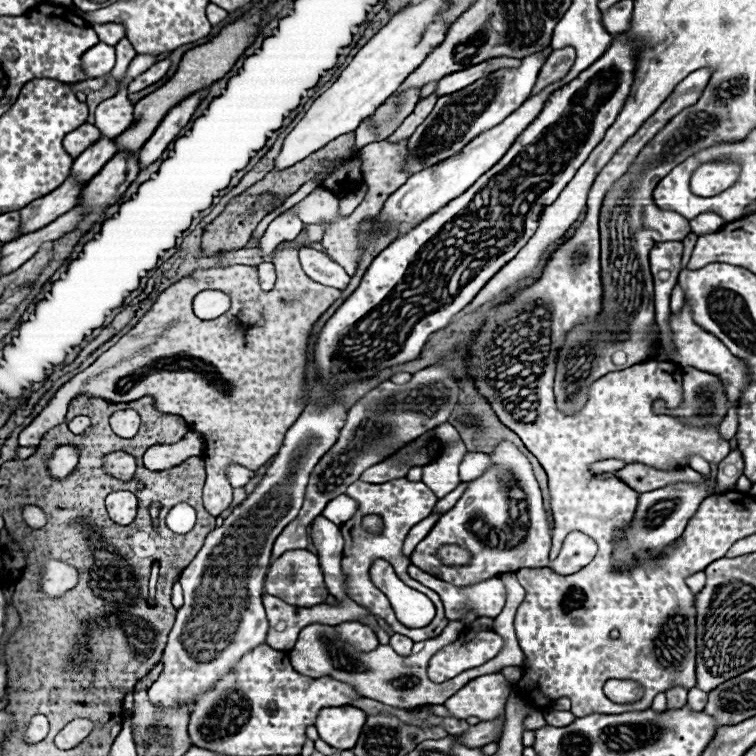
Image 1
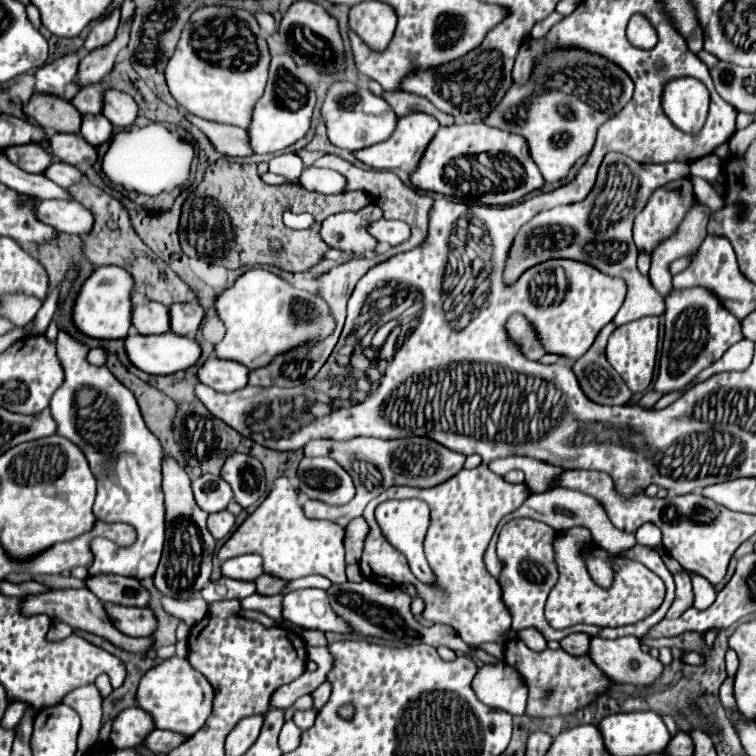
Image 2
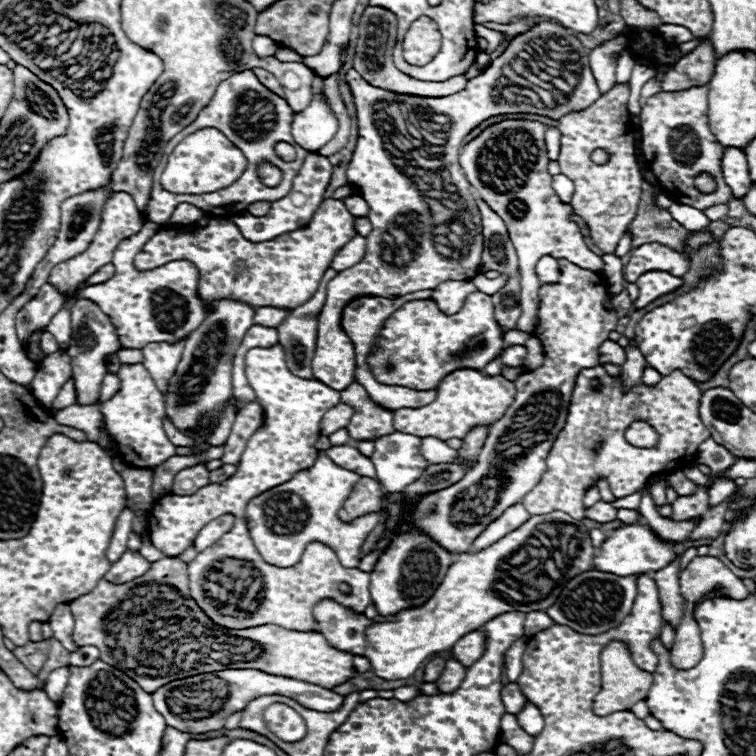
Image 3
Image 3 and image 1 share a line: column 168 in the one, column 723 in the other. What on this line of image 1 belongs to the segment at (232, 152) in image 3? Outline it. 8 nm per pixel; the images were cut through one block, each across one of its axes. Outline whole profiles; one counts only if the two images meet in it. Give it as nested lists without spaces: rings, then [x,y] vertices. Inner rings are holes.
[[[720,158],[696,168],[690,178],[690,188],[696,196],[716,196],[728,190],[740,176],[740,164],[730,158]]]

